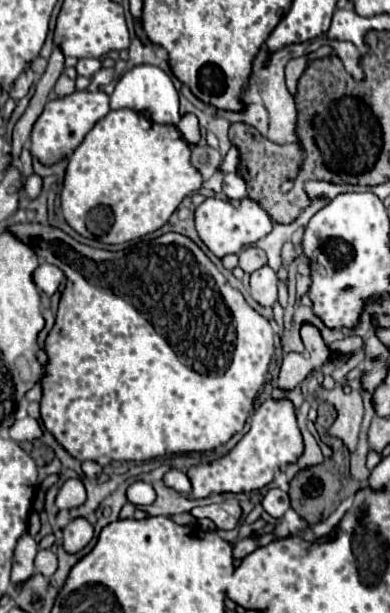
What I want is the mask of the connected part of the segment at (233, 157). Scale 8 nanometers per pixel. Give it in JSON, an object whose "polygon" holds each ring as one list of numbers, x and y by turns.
{"polygon":[[231,147,229,153,225,155,223,163,221,163,221,169,223,169,225,173,229,173,229,171,237,171,237,163,239,163,239,153,237,153,235,147]]}

